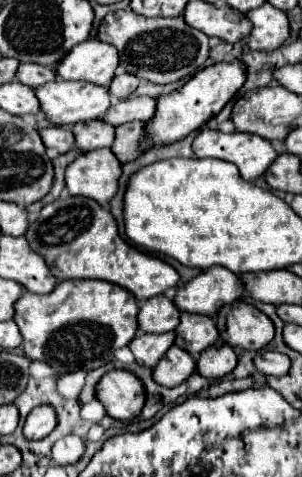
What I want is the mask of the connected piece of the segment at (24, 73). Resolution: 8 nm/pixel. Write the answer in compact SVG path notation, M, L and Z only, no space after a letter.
M20 64L16 70L16 80L30 88L38 88L50 80L56 80L56 74L54 74L54 68L48 68L48 66Z

